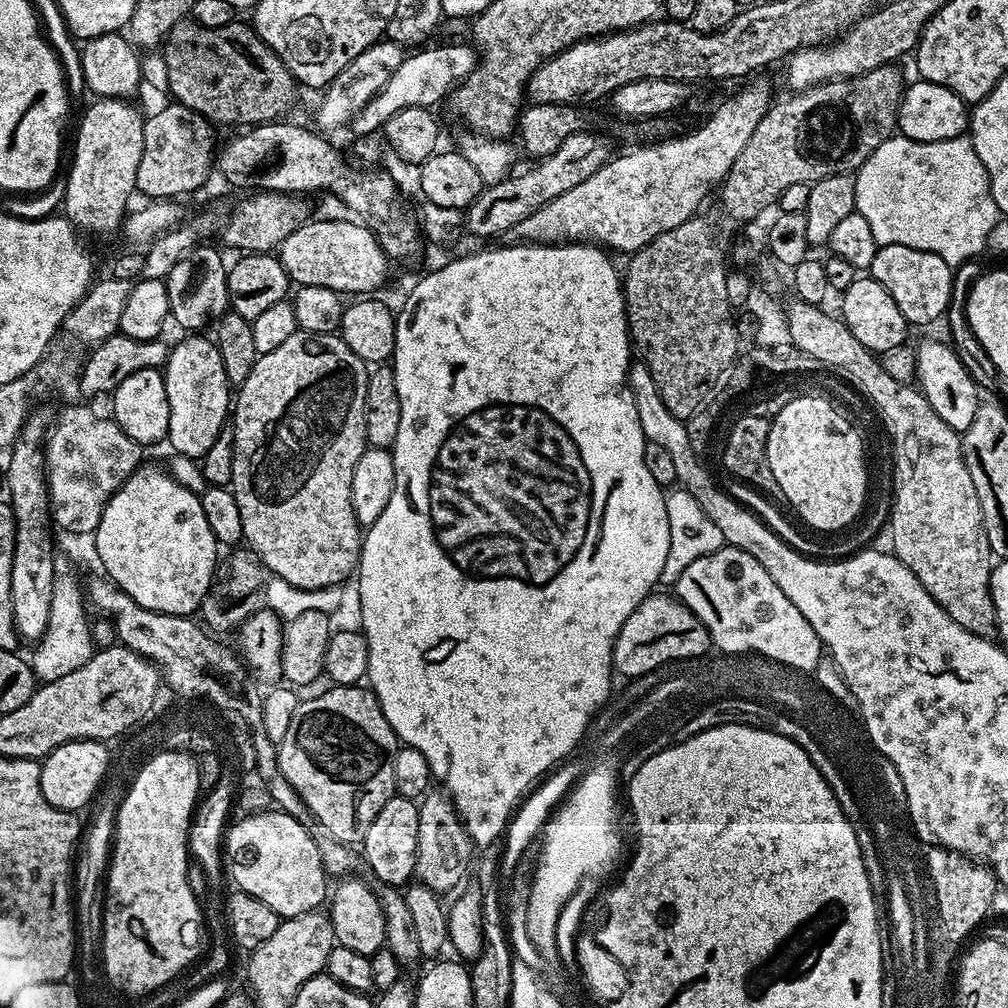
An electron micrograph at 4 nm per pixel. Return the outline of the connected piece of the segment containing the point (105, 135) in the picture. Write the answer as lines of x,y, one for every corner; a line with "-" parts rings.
106,96
103,98
96,98
91,101
93,104
89,106
84,112
84,117
80,120
80,129
76,132
76,149
72,152
72,165
68,168
66,173
66,190
64,191
64,198
62,201
62,212
67,219
71,220
73,225
81,233
93,232
96,236
104,236
107,232
112,232
121,227
124,222
126,213
129,211
130,203
128,204
128,195
133,195
136,192
136,175
138,174
138,162
142,162
142,146
144,145
144,121
146,119
145,113
140,113
138,109
124,98
117,98
115,96

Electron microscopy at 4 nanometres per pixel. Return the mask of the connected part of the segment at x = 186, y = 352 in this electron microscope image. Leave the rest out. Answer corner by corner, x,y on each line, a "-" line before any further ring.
188,334
185,340
171,345
168,360
162,366
166,382
166,402
170,402
170,426
166,437
172,443
171,451
178,455
188,456
199,461
214,446
214,438
218,438
221,428
225,427
230,416
230,385
226,378
226,370
222,366
222,354
218,354
215,343
204,334

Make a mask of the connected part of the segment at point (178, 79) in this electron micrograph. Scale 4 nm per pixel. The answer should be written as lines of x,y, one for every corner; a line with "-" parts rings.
185,18
180,20
170,30
168,39
162,45
162,55
166,62
169,75
168,92
177,104
207,116
215,125
240,124
236,126
251,126
254,124
270,124
279,121
292,108
296,100
297,81
292,71
266,46
266,42
257,34
251,23
233,22
226,26
211,28
202,26
197,20

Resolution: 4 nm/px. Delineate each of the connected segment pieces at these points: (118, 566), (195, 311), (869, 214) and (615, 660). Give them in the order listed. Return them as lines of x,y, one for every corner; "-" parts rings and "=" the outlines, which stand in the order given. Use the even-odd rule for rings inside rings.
141,463
119,490
106,502
102,522
94,533
96,552
106,576
146,610
162,614
191,617
201,611
216,575
218,543
202,510
200,496
176,481
175,477
156,464
=
197,246
184,255
166,278
171,319
188,328
184,330
204,330
208,323
209,327
230,308
226,263
214,249
204,247
208,246
=
894,134
874,150
874,154
855,173
856,211
870,225
878,246
904,245
911,249
938,254
947,265
958,268
986,248
992,227
1001,219
989,186
989,175
978,158
975,143
967,135
944,139
942,142
918,143
=
653,594
636,607
630,618
626,618
612,651
612,667
617,673
622,672
630,678
639,670
647,670
656,658
692,655
703,651
706,644
703,628
693,620
692,611
682,601
672,594

